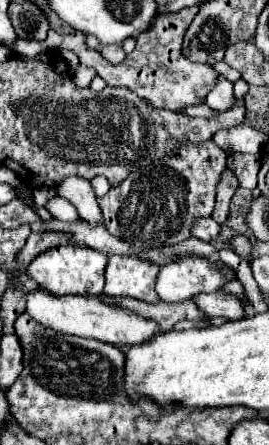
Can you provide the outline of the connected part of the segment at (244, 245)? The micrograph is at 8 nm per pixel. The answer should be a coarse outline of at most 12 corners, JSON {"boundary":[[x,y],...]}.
{"boundary":[[243,236],[232,237],[237,255],[251,262],[251,242]]}

